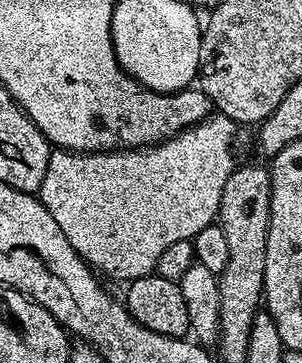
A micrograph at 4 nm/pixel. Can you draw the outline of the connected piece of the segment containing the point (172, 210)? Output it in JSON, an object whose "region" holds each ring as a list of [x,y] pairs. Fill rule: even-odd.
{"region":[[[210,114],[182,130],[178,136],[144,148],[111,152],[50,151],[39,199],[43,206],[47,206],[51,218],[55,218],[59,230],[63,230],[67,242],[71,242],[90,268],[102,277],[110,276],[113,280],[138,280],[156,269],[153,267],[160,262],[161,255],[168,248],[184,240],[185,243],[192,241],[203,226],[218,219],[223,185],[235,167],[233,139],[237,132],[239,126],[234,120],[220,114]]]}

